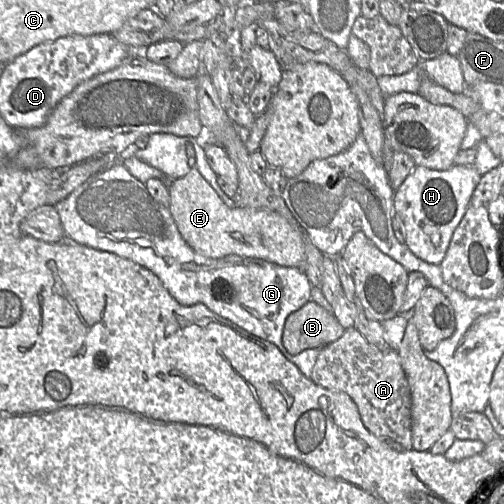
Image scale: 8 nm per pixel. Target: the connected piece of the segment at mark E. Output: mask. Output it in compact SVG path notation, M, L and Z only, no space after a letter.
M196 170L168 182L172 218L185 242L198 254L208 258L238 255L303 268L305 235L300 226L293 226L273 211L228 207Z

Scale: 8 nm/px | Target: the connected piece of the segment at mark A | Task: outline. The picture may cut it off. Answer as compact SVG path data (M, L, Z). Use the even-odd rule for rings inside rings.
M353 326L345 329L337 340L320 349L309 378L319 386L346 393L356 404L366 429L373 435L392 442L396 447L412 450L411 390L401 366L398 352L393 349L380 350L370 344Z

